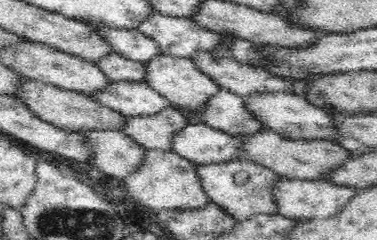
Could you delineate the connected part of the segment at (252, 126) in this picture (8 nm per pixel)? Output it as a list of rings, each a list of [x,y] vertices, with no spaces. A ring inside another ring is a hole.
[[[220,87],[199,111],[177,106],[188,119],[188,125],[202,125],[221,130],[228,136],[239,136],[264,130],[243,106],[243,97]]]

